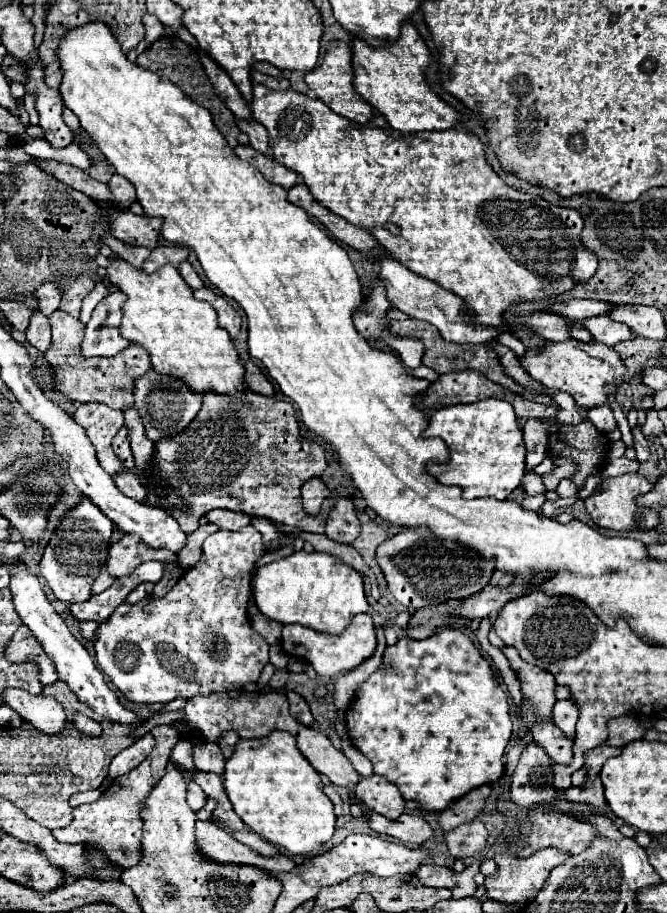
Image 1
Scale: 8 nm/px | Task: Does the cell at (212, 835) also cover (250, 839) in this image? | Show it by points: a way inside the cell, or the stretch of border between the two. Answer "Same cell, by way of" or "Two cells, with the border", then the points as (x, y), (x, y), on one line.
Two cells, with the border (230, 832), (237, 841), (244, 843), (247, 847), (251, 847), (257, 853), (270, 858), (280, 854)

